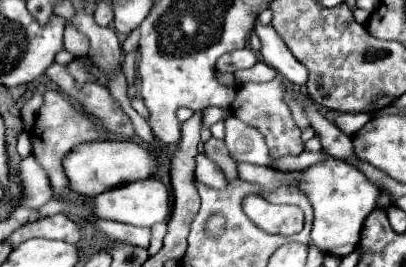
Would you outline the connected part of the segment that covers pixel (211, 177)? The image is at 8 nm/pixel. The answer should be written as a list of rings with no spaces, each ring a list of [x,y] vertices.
[[[198,155],[198,159],[196,159],[196,179],[214,189],[224,189],[228,185],[228,179],[220,171],[220,167],[206,155],[204,157]]]

